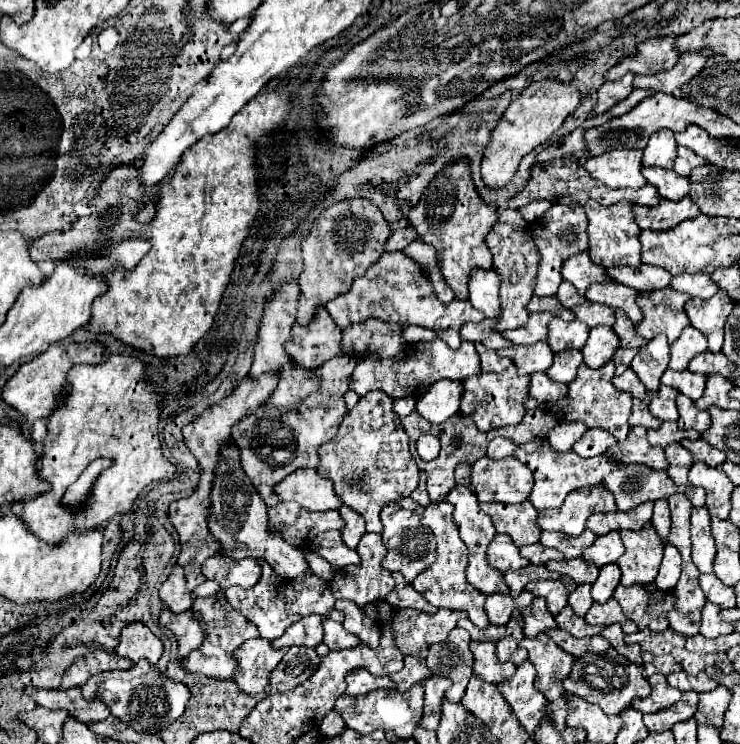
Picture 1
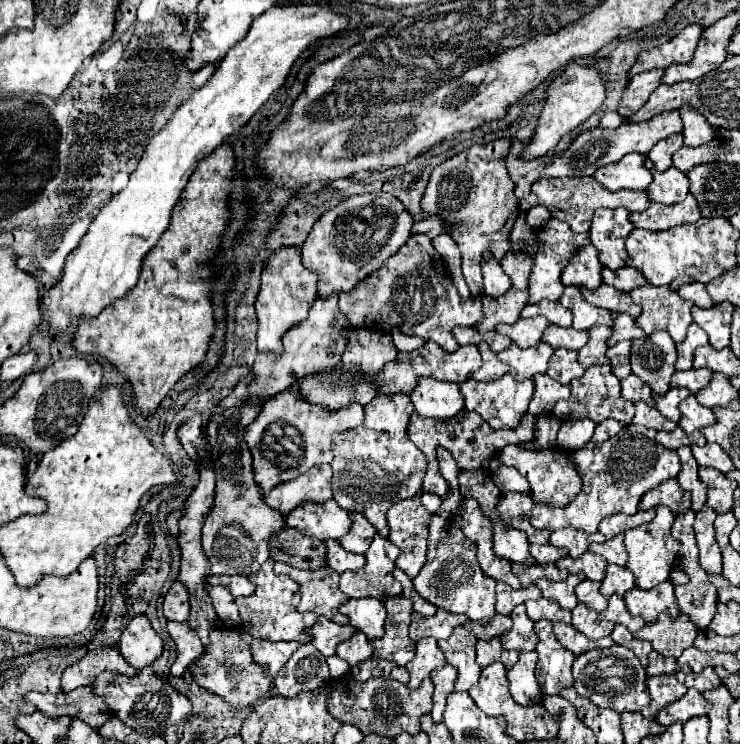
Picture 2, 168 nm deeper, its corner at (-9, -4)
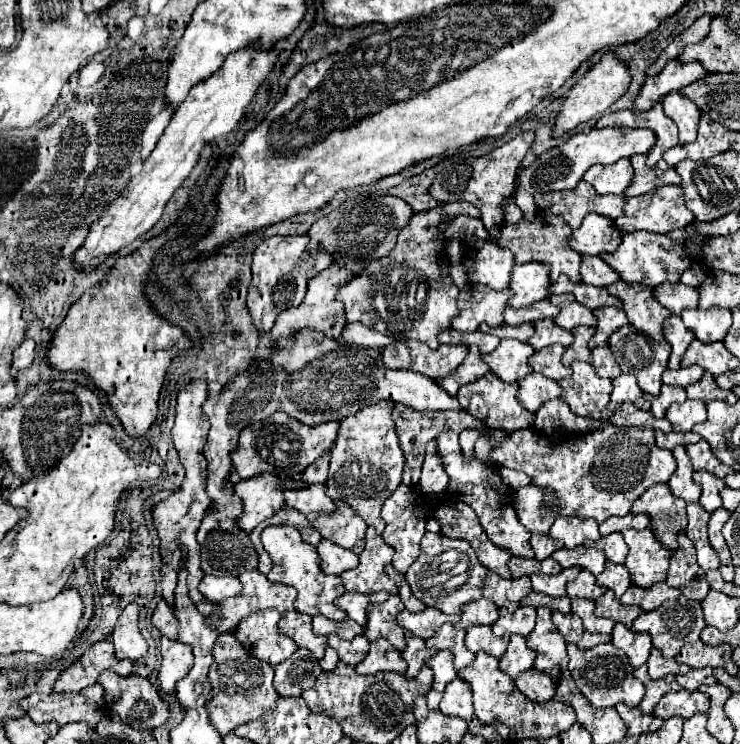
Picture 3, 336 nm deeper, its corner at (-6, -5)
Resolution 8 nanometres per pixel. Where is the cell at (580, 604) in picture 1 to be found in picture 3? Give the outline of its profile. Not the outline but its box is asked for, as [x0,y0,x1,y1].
[567,570,605,600]

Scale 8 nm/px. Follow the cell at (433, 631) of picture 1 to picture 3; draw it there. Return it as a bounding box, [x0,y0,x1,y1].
[397,608,459,640]

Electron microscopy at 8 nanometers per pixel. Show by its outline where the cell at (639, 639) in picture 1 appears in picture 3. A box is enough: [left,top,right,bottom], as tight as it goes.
[631,596,705,658]

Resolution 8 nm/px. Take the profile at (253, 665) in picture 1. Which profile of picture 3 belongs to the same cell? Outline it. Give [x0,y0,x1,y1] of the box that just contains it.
[235,610,297,666]

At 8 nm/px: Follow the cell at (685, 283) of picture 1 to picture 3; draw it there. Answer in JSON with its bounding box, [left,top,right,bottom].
[653,282,699,314]

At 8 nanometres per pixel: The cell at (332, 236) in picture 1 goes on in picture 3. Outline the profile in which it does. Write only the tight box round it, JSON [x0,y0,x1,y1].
[307,194,413,274]

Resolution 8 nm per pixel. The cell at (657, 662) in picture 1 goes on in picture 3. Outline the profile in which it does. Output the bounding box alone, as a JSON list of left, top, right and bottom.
[647,648,679,678]

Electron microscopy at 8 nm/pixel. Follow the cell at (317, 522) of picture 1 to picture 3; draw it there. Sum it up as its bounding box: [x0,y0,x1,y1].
[285,484,337,514]

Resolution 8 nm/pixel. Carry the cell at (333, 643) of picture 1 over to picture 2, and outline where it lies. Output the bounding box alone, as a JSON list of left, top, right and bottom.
[336,631,372,665]

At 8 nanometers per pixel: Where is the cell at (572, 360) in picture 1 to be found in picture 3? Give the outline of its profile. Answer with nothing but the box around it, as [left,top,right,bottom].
[529,344,571,380]

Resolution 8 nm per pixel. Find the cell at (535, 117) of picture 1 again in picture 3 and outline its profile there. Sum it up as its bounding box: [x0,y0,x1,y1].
[553,54,631,138]

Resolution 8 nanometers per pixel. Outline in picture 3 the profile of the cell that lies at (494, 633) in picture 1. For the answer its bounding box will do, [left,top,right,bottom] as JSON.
[455,598,499,630]

